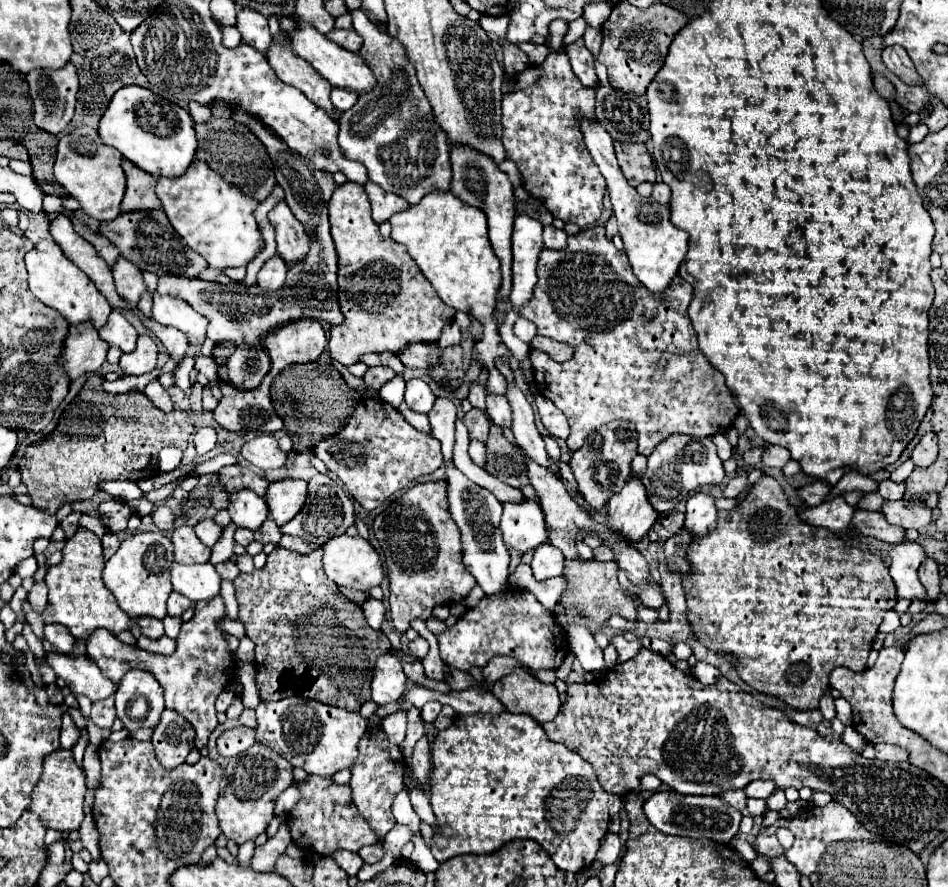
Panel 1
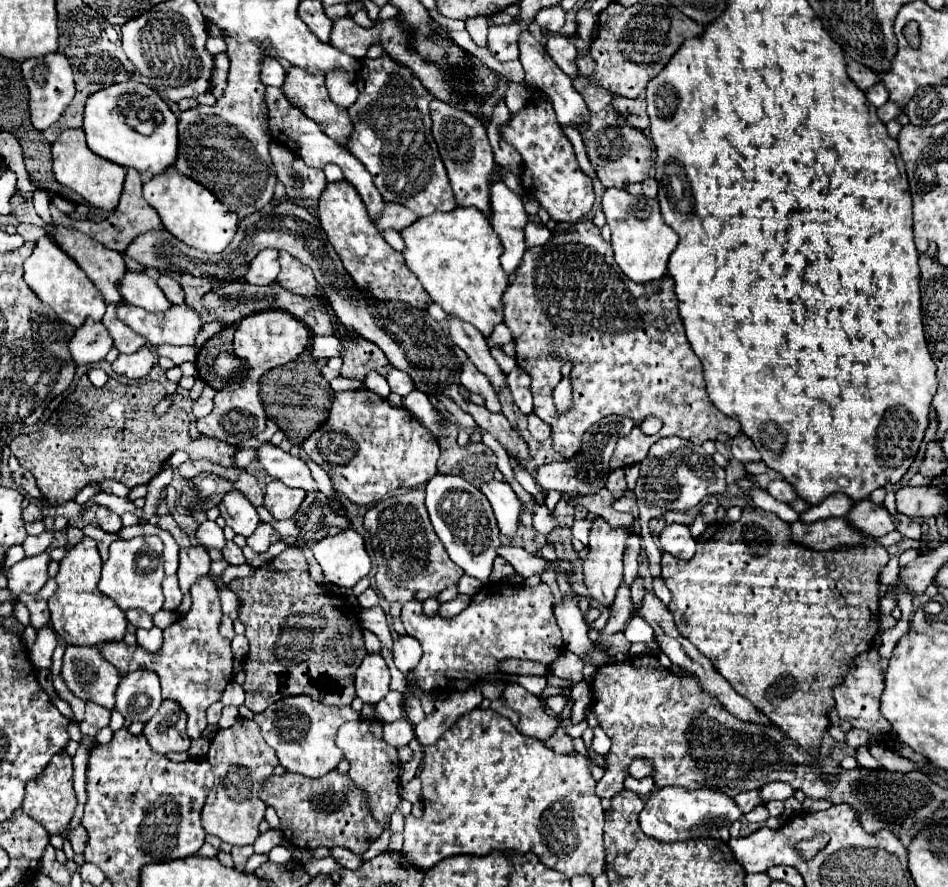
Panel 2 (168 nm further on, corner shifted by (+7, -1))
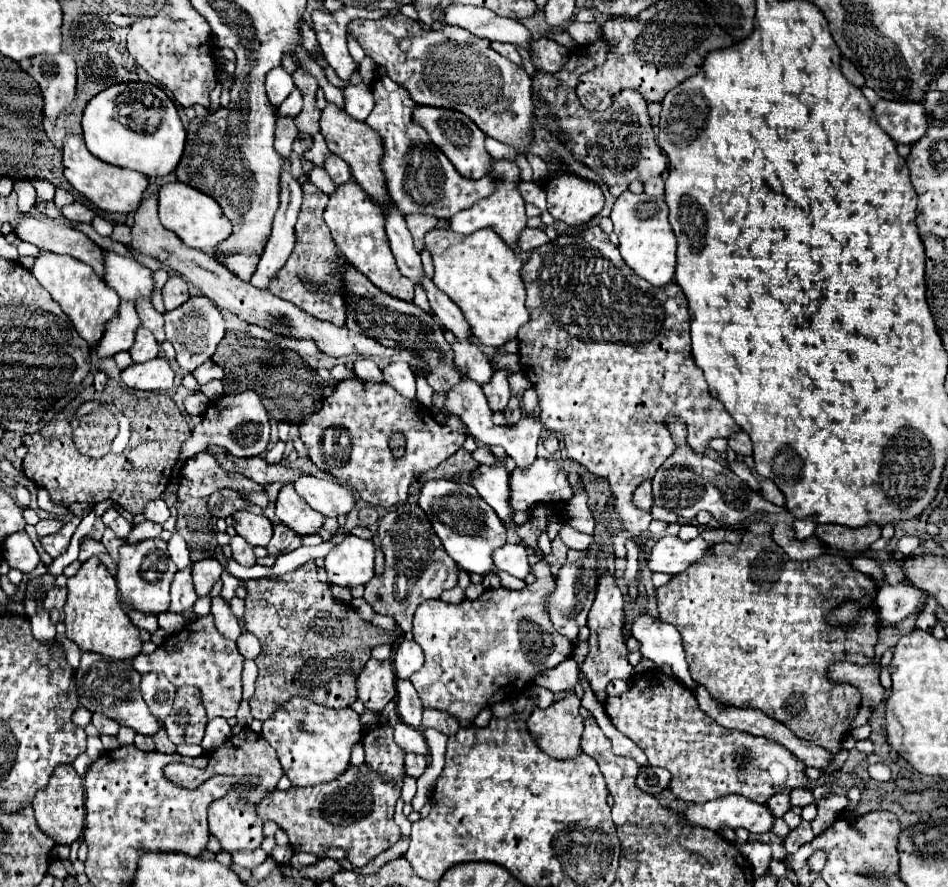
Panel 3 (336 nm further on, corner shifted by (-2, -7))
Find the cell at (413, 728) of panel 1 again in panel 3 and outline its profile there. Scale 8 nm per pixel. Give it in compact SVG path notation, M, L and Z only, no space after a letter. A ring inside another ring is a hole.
M402 639L394 651L394 661L396 661L396 671L400 677L410 677L424 665L424 653L418 643L412 639Z

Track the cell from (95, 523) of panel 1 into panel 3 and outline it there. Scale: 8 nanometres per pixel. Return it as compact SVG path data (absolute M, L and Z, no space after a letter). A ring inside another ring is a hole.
M174 533L172 539L168 541L168 555L176 563L178 569L186 569L186 567L192 565L190 553L188 553L188 547L186 547L186 541L178 533Z

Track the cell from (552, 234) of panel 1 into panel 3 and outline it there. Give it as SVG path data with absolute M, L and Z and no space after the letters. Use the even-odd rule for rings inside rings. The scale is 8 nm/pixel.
M524 229L522 235L520 235L520 247L522 251L532 251L532 249L538 249L542 245L546 245L550 239L548 235L542 231L542 229Z

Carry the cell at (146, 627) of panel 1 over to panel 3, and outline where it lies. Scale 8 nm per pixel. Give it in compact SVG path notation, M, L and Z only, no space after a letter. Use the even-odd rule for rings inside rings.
M130 611L128 613L130 621L138 627L138 629L146 629L150 633L154 633L158 629L158 619L152 613L138 613L138 611Z

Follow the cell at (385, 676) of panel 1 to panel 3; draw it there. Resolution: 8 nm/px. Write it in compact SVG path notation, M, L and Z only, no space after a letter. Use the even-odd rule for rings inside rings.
M370 659L358 675L358 699L366 705L366 709L380 713L386 703L396 697L394 681L396 673L390 661Z

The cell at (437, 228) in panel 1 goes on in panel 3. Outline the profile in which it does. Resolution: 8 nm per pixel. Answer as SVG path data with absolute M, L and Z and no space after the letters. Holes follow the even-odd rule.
M434 227L430 233L426 233L424 241L426 241L426 249L432 255L434 285L462 309L466 321L472 327L476 341L482 345L500 347L504 341L514 339L518 329L530 319L530 315L524 307L526 293L524 293L522 277L520 277L522 259L518 255L514 255L514 251L502 241L502 237L498 237L498 233L494 233L494 229L480 229L478 233L470 233L470 235L462 237L460 233L454 233L452 229Z

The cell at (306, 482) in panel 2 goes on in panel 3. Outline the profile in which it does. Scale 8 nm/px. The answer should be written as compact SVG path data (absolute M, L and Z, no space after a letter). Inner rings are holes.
M304 475L298 477L298 481L294 481L292 485L310 503L310 507L320 511L322 515L340 517L354 507L352 491L338 481Z

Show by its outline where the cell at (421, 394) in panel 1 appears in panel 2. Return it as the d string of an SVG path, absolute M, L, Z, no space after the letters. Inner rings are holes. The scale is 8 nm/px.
M391 367L391 369L387 371L385 379L387 379L387 383L389 383L391 393L395 393L395 395L405 397L409 391L413 391L413 389L415 389L413 381L409 379L409 375L405 375L405 371L397 371L397 369L393 369L393 367Z

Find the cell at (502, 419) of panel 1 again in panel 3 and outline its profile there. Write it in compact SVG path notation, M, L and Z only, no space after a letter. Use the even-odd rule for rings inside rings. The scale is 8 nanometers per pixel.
M456 341L452 349L454 349L454 361L458 363L460 369L466 371L468 379L476 381L480 387L490 383L494 369L488 357L482 351L478 351L478 347L472 341Z

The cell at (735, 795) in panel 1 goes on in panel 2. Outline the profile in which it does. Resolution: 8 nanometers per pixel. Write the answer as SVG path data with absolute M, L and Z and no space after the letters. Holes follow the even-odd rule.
M745 791L745 793L737 795L737 797L735 797L735 801L739 803L739 807L741 807L741 811L743 811L743 813L749 813L753 807L757 807L757 805L763 805L763 803L765 803L765 801L761 799L759 791Z

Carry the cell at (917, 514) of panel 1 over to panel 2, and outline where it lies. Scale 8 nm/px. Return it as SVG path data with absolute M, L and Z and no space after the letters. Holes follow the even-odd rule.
M869 499L855 503L847 515L847 521L853 529L857 529L865 537L873 537L873 539L887 535L895 527L895 523L893 523L891 515L885 511L885 507L877 507Z

